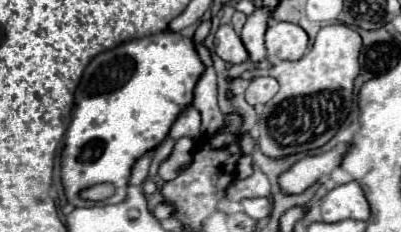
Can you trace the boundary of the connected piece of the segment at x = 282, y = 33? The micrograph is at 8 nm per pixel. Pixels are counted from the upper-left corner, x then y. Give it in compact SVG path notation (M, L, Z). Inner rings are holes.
M269 23L265 33L267 57L295 61L307 49L307 33L293 23Z

